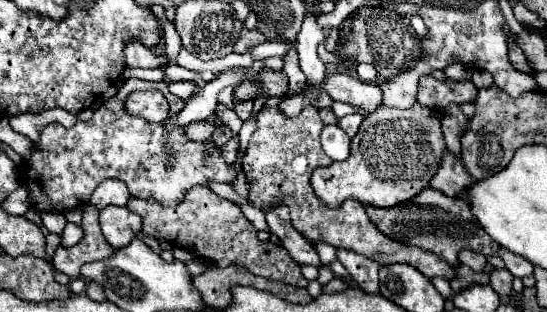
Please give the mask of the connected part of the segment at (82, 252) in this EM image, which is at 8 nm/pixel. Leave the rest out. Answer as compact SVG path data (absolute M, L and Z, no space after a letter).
M85 205L83 207L83 219L81 227L85 231L85 237L73 245L73 247L57 247L53 255L53 265L57 271L69 275L71 279L81 277L81 265L89 261L97 261L101 257L109 257L113 253L113 247L105 241L99 221L97 221L99 209L95 205Z

